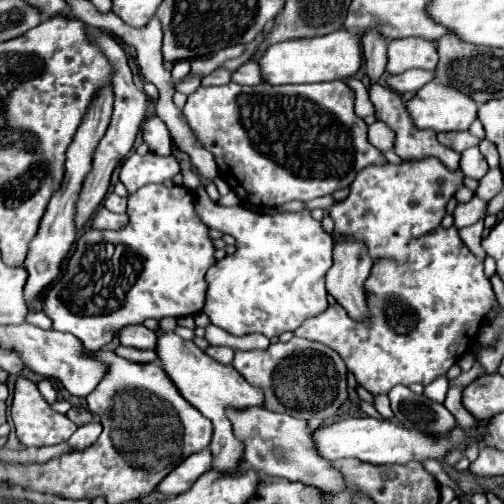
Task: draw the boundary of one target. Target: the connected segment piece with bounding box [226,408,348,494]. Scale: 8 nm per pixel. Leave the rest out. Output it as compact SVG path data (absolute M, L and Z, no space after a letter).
M248 408L248 410L228 410L228 418L232 420L236 436L244 442L244 460L260 474L266 476L280 476L286 480L298 480L302 484L316 486L324 492L336 494L348 490L346 480L342 474L334 468L330 460L324 460L316 446L314 446L314 430L308 426L308 422L288 416L270 412L266 408Z

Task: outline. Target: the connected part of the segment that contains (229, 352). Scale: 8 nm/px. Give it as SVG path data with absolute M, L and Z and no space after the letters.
M208 346L204 352L220 364L232 364L232 358L234 358L234 350L226 346Z

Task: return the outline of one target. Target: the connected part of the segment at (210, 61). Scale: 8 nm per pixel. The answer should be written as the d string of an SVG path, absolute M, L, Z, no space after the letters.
M236 44L232 48L226 48L226 50L219 50L210 56L210 58L198 58L198 60L192 60L192 70L190 70L190 76L208 76L210 72L214 72L216 68L220 68L226 60L230 58L238 58L242 52L244 52L244 44Z

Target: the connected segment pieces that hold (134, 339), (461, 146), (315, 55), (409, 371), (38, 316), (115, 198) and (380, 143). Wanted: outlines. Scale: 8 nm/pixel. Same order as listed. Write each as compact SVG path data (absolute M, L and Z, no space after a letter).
M136 324L136 326L126 326L118 332L118 338L120 338L120 344L122 346L132 346L132 348L140 348L140 350L154 350L156 346L156 332L148 330L146 326L142 324Z
M446 132L446 134L438 134L438 140L444 144L444 146L448 146L448 148L452 148L452 150L456 150L456 152L464 152L466 148L470 148L470 146L478 146L478 138L476 136L472 136L470 132Z
M336 30L326 36L312 40L286 40L270 46L258 60L262 76L268 84L310 84L310 82L332 82L354 76L362 66L362 40L354 30Z
M456 226L436 228L434 232L412 240L410 252L410 262L404 266L398 266L394 260L374 262L372 274L366 280L370 308L368 322L354 322L340 304L332 304L322 314L308 318L300 328L294 330L294 334L300 338L308 338L336 350L346 362L348 370L352 370L356 376L358 384L372 394L386 394L396 384L428 386L434 378L446 376L446 372L470 350L470 346L474 346L478 330L496 302L490 280L484 276L484 262L464 246Z
M28 310L28 314L26 314L26 322L30 322L30 324L36 324L36 326L40 326L40 328L52 328L52 322L50 322L50 318L40 310Z
M108 194L106 198L104 198L104 208L108 208L108 210L112 210L112 212L126 212L126 198L120 198L118 194Z
M374 122L368 130L368 140L380 150L380 152L386 152L386 150L392 150L394 148L394 132L384 124L384 122Z

